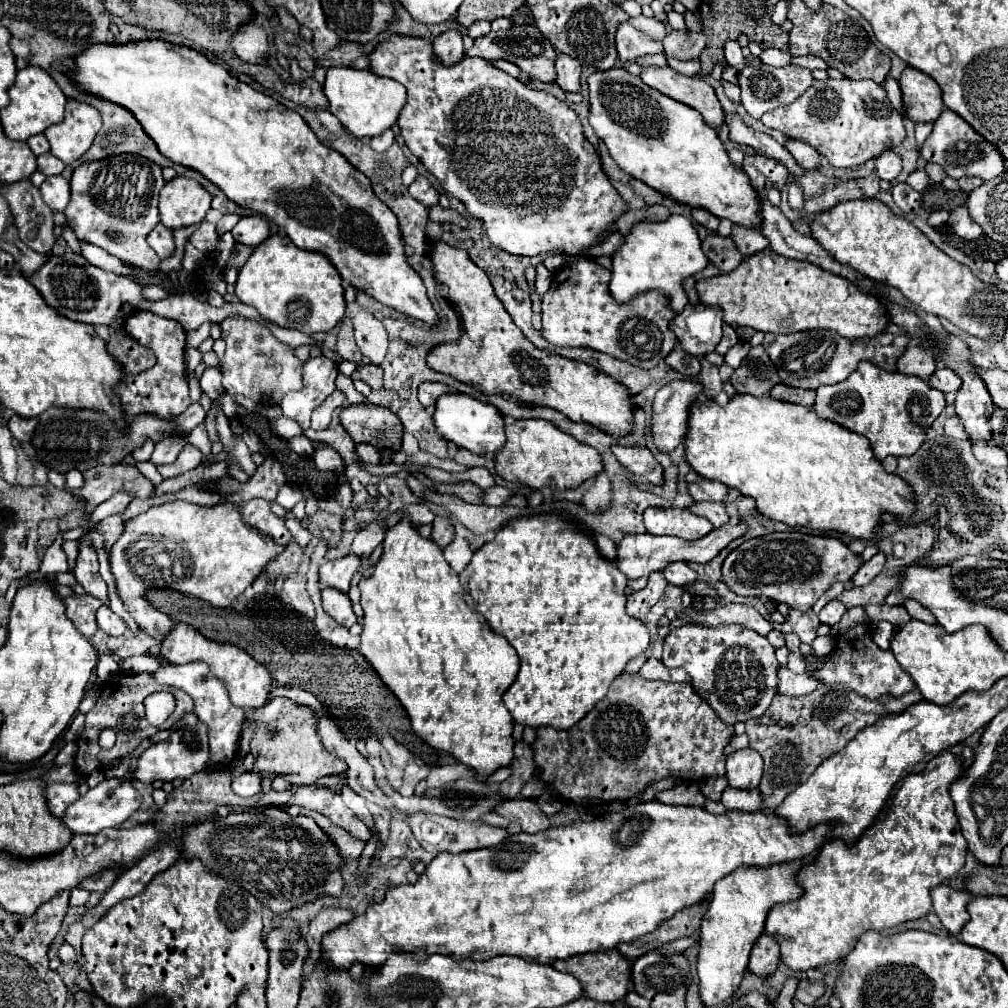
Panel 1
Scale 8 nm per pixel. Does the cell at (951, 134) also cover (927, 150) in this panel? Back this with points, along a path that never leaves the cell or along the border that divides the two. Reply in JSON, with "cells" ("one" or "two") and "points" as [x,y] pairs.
{"cells":"one","points":[[927,149]]}

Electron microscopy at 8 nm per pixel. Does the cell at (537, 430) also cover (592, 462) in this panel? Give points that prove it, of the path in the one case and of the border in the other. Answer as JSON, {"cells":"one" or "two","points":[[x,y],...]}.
{"cells":"one","points":[[569,446],[592,457]]}

